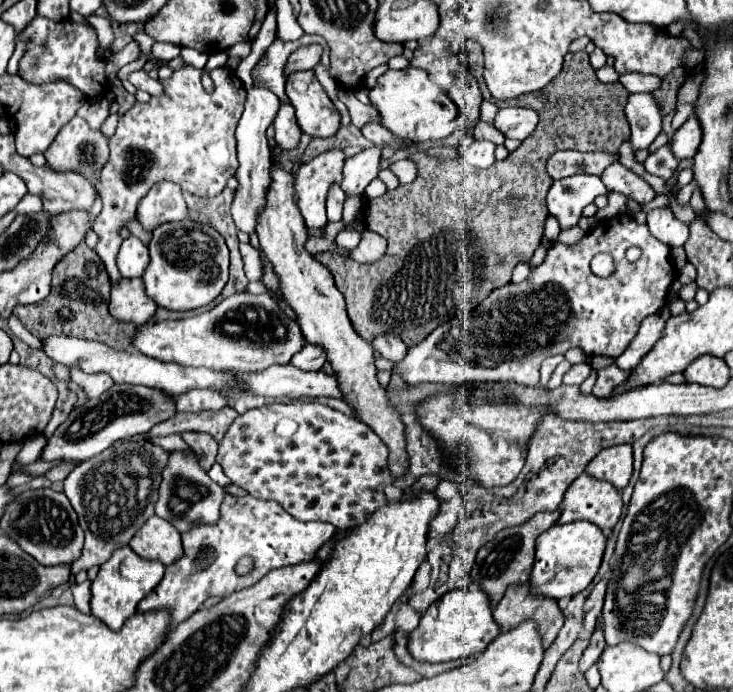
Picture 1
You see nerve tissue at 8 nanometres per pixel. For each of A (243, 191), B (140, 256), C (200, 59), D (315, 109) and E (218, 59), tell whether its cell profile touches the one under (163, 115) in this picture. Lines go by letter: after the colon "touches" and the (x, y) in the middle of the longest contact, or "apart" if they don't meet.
A: touches (235, 130)
B: touches (116, 260)
C: touches (193, 66)
D: apart
E: touches (217, 67)

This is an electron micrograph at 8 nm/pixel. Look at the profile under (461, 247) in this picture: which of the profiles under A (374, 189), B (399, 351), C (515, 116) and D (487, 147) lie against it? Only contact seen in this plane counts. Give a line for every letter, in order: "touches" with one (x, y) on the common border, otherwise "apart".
A: touches (377, 196)
B: touches (391, 335)
C: touches (525, 107)
D: touches (481, 167)

